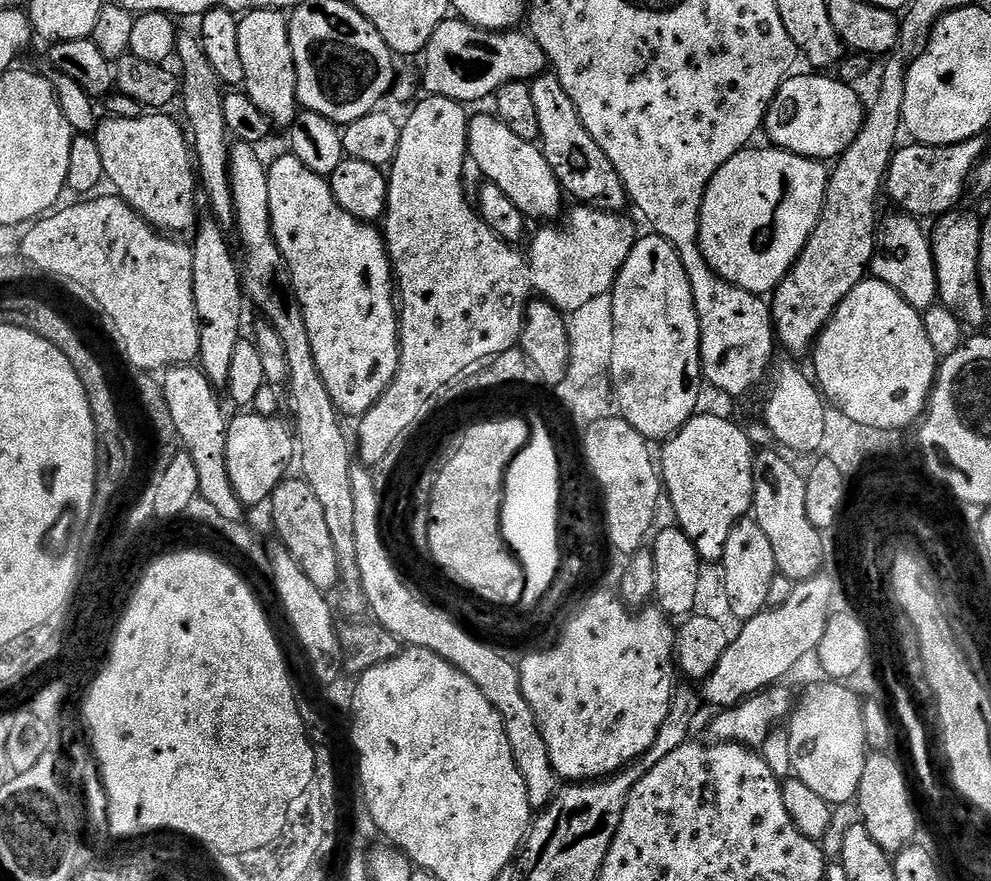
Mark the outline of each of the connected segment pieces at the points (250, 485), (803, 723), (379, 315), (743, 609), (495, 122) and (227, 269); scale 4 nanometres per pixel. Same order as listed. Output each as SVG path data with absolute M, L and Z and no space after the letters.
M245 411L245 416L228 420L226 438L226 470L236 491L236 497L245 506L260 504L271 497L272 491L289 475L288 463L297 455L296 438L287 419L276 416L257 416Z
M823 682L808 688L804 697L795 701L786 724L790 738L790 758L795 779L806 782L821 798L833 806L855 801L862 782L866 759L864 743L864 710L861 697L856 697L844 682Z
M280 156L267 165L267 170L272 237L288 263L292 290L306 318L306 334L310 334L310 350L314 350L318 374L322 374L322 382L326 382L326 390L330 390L337 412L345 417L365 416L370 406L382 398L400 365L398 293L394 287L392 264L388 261L388 246L379 227L356 220L342 210L334 198L331 183L302 166L297 156Z
M754 518L739 520L730 530L730 534L724 543L724 596L728 599L728 608L737 616L740 622L754 618L759 612L768 608L770 598L770 585L774 583L774 578L778 575L776 563L774 562L774 549L770 547L770 542L766 539L766 534L762 526Z
M473 115L468 121L468 155L471 163L480 167L483 179L487 183L499 186L522 210L525 217L540 222L552 222L556 215L561 215L560 207L566 201L565 193L556 180L554 170L550 170L550 162L546 162L543 151L533 141L518 138L510 126L506 126L495 115Z
M201 219L192 238L190 247L194 262L194 306L200 323L198 366L204 371L213 388L224 390L228 386L234 346L238 346L242 338L240 319L244 316L244 304L246 308L242 268L237 257L236 260L232 257L232 248L228 245L226 232L214 219Z

